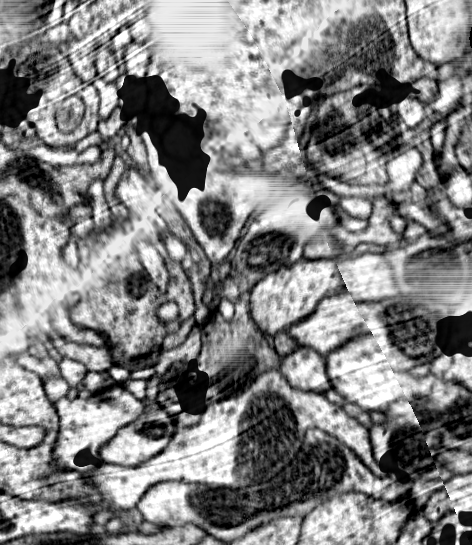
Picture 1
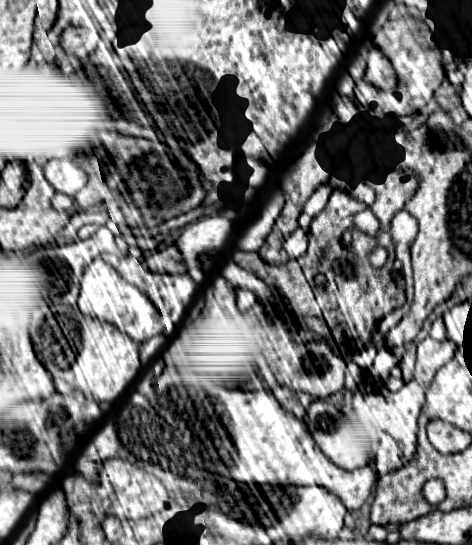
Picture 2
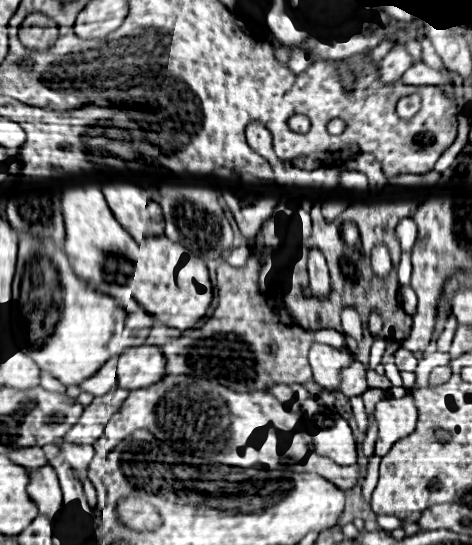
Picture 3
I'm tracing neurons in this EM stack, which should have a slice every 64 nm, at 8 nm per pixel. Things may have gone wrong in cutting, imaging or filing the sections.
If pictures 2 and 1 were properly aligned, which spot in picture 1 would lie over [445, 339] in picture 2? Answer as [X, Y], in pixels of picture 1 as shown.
[31, 350]

